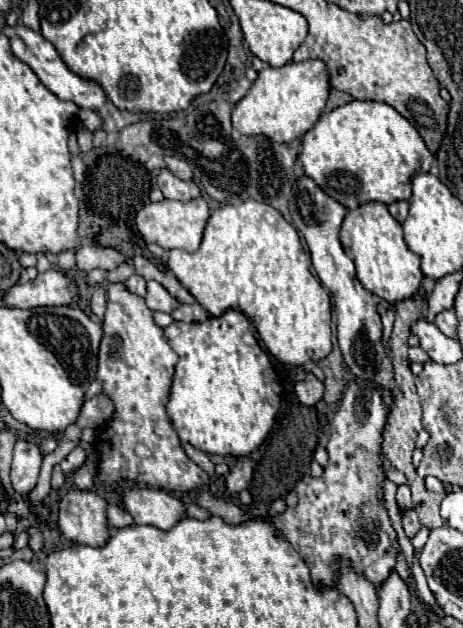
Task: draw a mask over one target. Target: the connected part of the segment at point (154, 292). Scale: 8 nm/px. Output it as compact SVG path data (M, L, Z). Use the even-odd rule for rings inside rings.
M147 281L147 307L151 311L165 311L171 313L175 307L179 307L177 299L173 299L157 281Z

